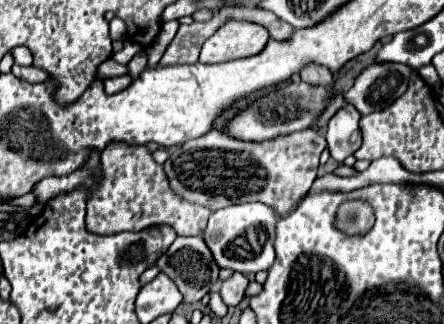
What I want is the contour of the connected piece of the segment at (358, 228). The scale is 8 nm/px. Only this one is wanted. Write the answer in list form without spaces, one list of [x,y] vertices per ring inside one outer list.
[[[346,200],[336,212],[336,228],[340,228],[344,234],[366,234],[368,230],[372,230],[372,224],[372,208],[366,202]]]

